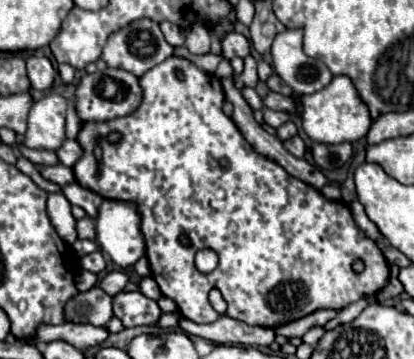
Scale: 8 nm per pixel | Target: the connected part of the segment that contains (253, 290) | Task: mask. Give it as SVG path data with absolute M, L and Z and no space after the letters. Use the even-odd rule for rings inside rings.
M168 57L162 65L150 69L146 77L140 77L140 81L144 99L130 117L84 123L78 135L84 155L78 159L78 165L74 165L74 177L82 187L106 199L134 201L138 205L152 277L160 291L176 301L186 319L194 323L214 323L220 317L208 301L212 287L222 291L228 303L228 317L254 327L274 329L318 309L340 311L362 297L376 295L388 285L390 265L386 257L378 245L356 227L346 203L328 201L318 189L310 189L310 185L302 185L302 181L290 177L276 161L250 149L234 121L222 111L224 93L218 77L200 71L196 65L190 65L190 61ZM176 69L182 71L182 79L178 79ZM110 131L122 133L118 145L102 139ZM96 145L102 145L102 167L94 155ZM222 159L228 161L228 167L220 165ZM180 233L190 237L190 247L178 241ZM206 247L218 253L220 263L212 273L204 275L194 267L194 253ZM356 259L364 263L360 273L352 269Z

